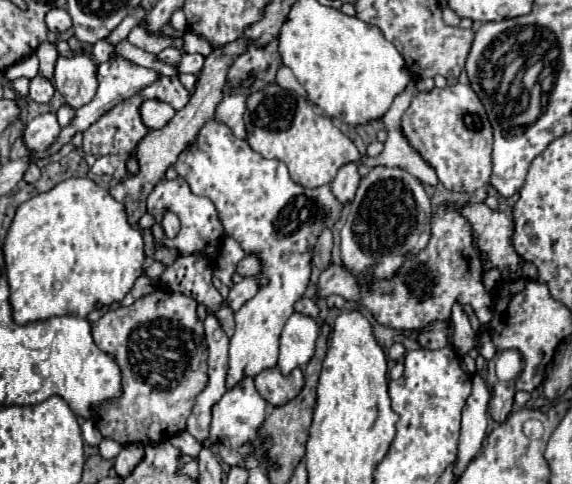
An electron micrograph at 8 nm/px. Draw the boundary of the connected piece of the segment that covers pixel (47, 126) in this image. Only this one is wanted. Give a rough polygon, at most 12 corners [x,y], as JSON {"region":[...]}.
{"region":[[53,112],[29,120],[23,132],[29,152],[41,152],[59,136]]}

